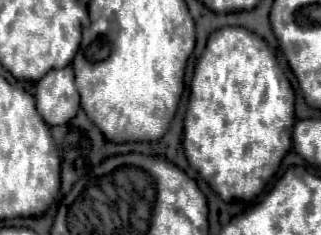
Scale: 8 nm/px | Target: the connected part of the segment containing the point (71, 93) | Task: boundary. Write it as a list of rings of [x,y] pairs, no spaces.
[[[72,66],[50,70],[42,80],[36,82],[35,98],[38,114],[48,126],[70,122],[80,108]]]

